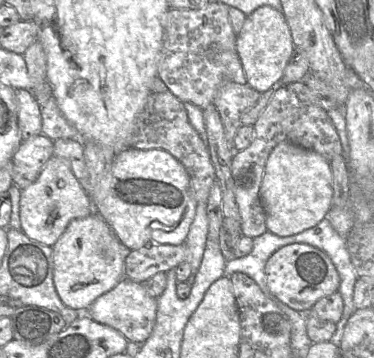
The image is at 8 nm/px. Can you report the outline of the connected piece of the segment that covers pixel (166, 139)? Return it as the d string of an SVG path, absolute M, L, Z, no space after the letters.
M169 90L153 93L139 120L132 147L137 150L164 150L176 158L186 169L197 203L207 203L216 181L215 168L206 143L192 127L184 103Z

